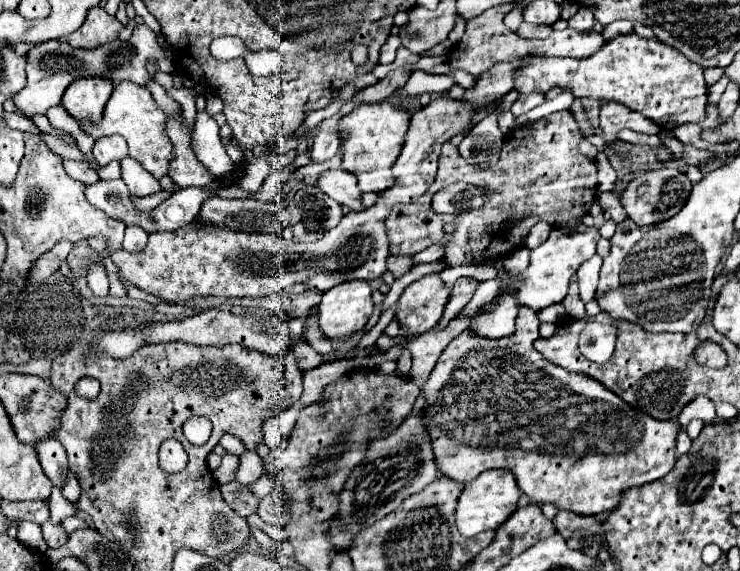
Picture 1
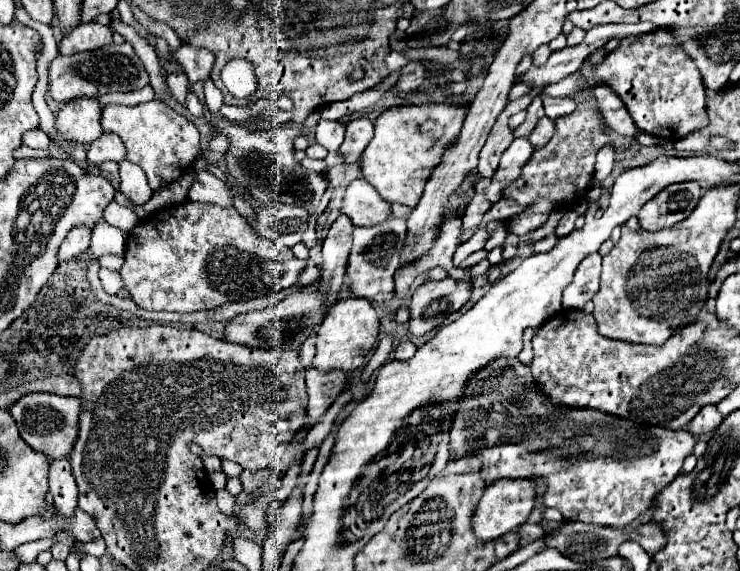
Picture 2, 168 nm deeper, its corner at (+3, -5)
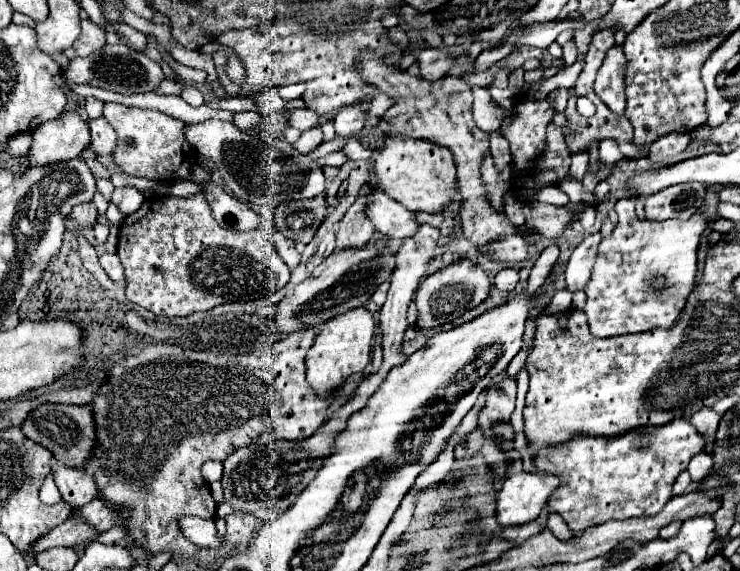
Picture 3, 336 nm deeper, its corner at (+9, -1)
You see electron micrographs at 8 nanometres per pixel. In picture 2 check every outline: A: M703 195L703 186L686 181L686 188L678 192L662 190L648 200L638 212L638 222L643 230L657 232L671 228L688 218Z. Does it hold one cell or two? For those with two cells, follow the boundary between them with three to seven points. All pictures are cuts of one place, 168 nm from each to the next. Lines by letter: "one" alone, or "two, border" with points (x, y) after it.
A: one

